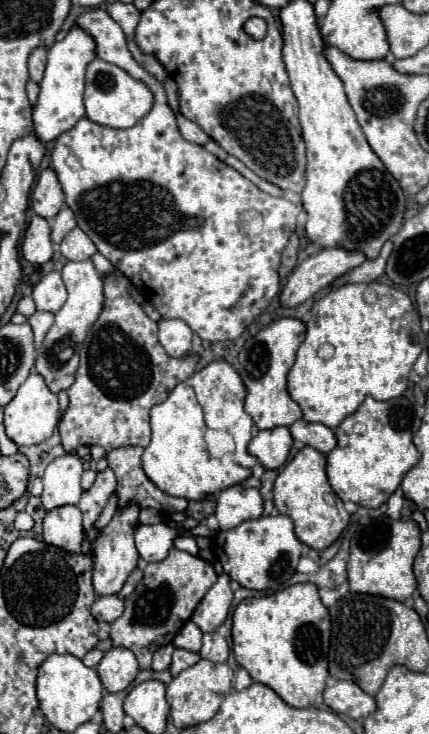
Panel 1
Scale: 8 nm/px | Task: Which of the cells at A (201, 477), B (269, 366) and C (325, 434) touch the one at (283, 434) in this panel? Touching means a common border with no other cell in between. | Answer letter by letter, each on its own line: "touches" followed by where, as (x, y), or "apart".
A: touches (247, 449)
B: touches (271, 428)
C: touches (291, 434)

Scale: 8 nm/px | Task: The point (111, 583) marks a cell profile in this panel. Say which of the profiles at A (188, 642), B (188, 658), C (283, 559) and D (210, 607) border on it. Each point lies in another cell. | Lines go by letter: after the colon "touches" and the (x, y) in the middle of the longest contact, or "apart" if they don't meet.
A: apart
B: apart
C: apart
D: apart

